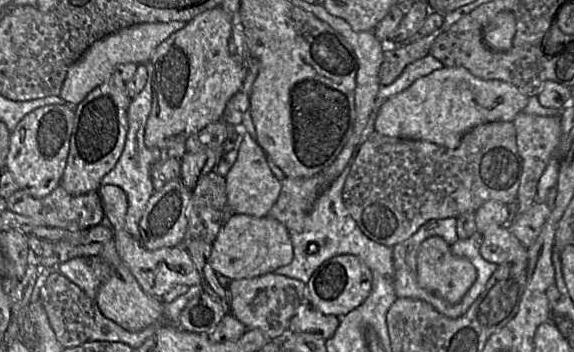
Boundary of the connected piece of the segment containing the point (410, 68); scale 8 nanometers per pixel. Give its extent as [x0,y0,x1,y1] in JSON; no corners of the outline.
[360,53,444,145]

